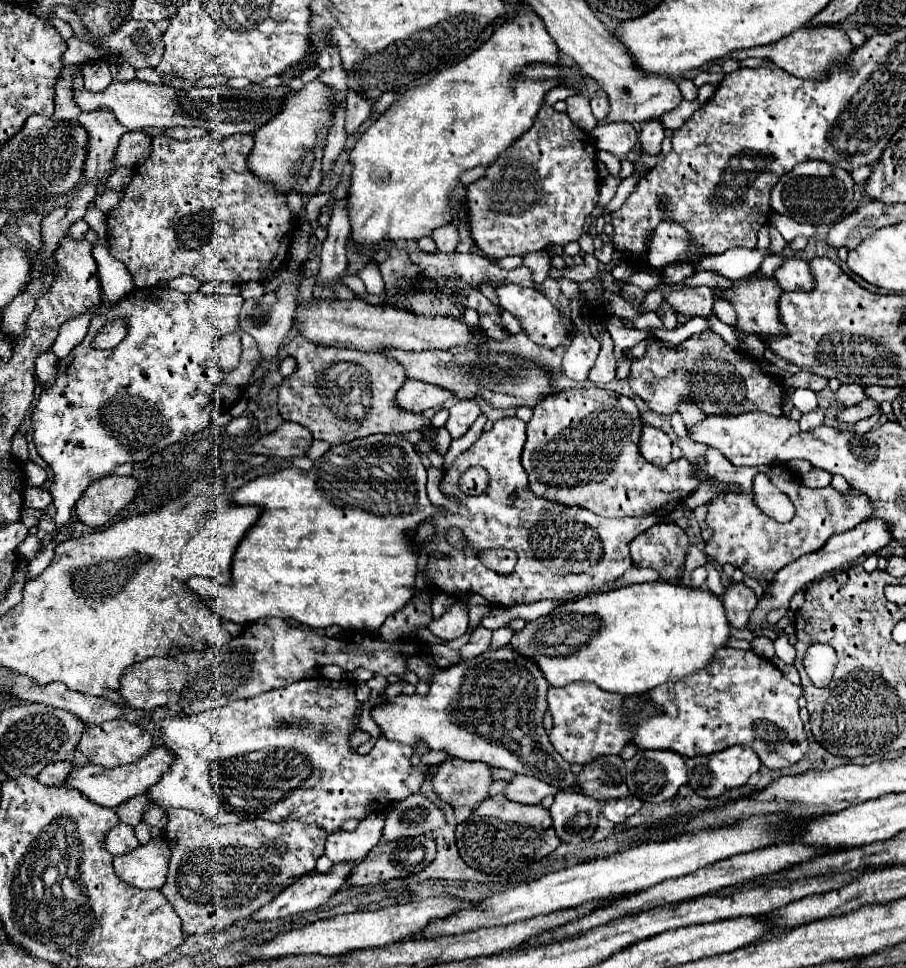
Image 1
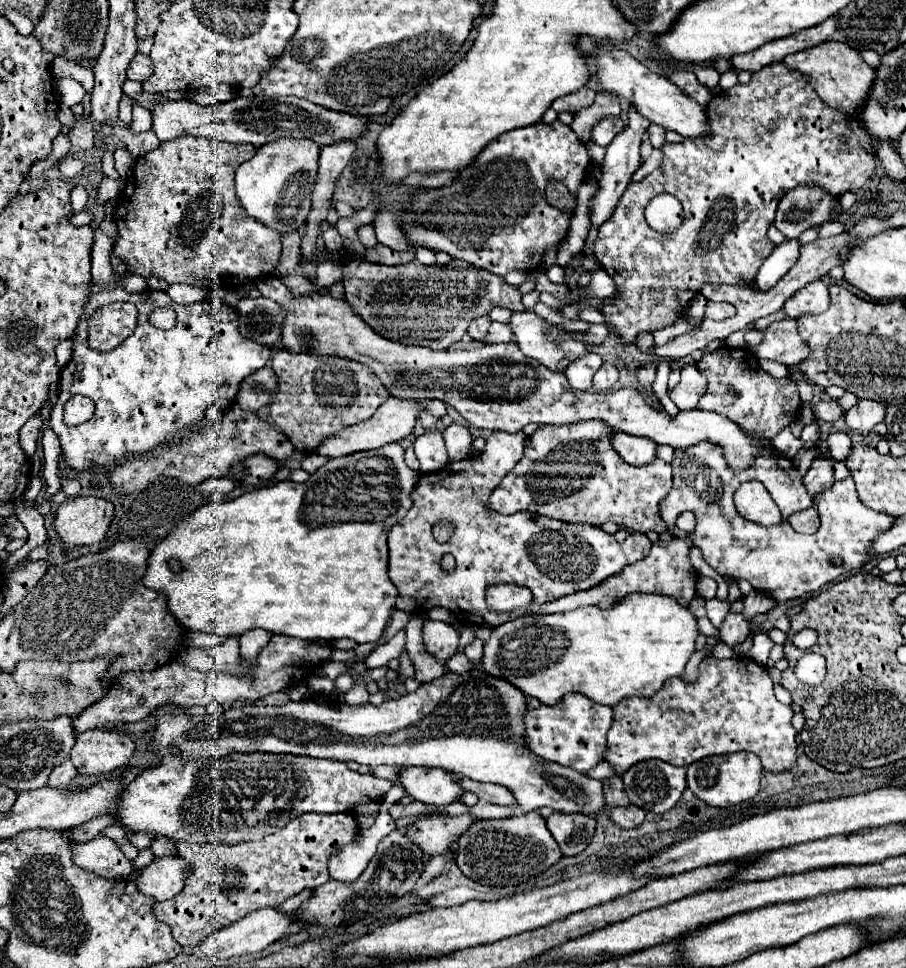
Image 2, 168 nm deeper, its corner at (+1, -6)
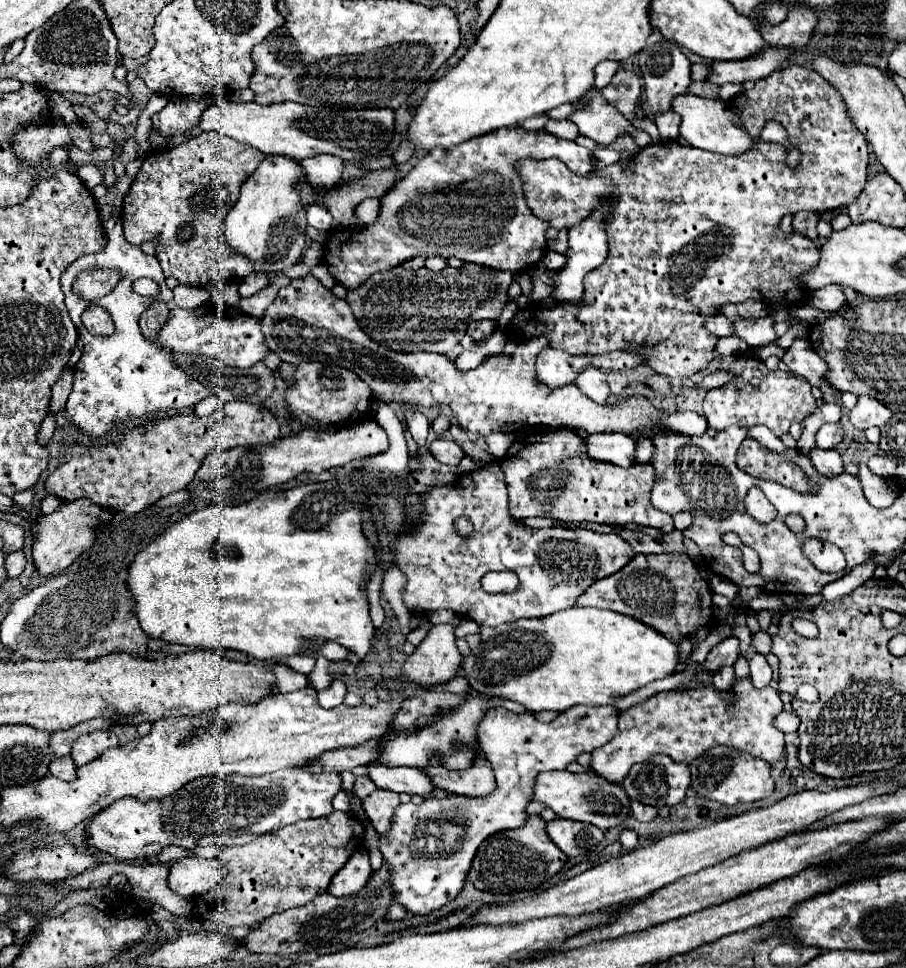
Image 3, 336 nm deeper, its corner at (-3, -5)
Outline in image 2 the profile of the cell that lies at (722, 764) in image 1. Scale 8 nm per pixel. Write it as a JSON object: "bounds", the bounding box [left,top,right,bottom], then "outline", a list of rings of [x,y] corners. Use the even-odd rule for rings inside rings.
{"bounds":[687,752,763,808],"outline":[[[739,752],[739,754],[721,754],[697,760],[695,764],[687,766],[687,786],[689,790],[703,802],[715,808],[735,806],[739,802],[751,800],[761,790],[761,776],[763,766],[755,754]]]}

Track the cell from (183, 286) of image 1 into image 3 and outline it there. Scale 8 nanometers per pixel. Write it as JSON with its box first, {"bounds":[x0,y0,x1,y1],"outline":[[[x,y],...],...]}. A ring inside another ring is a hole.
{"bounds":[173,285,211,309],"outline":[[[177,285],[173,289],[173,295],[175,303],[183,309],[195,309],[211,299],[211,293],[205,287],[187,287],[187,285]]]}

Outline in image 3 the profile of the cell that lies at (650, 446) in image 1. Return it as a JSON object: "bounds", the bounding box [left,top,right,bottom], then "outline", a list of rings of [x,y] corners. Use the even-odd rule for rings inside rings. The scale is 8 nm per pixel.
{"bounds":[587,433,637,467],"outline":[[[599,433],[587,437],[587,453],[599,461],[611,461],[619,467],[635,465],[637,441],[629,435],[619,433]]]}

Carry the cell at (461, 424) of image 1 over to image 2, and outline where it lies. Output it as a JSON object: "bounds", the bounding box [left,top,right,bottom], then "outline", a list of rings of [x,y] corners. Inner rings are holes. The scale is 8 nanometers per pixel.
{"bounds":[443,424,471,462],"outline":[[[451,424],[449,428],[443,430],[443,442],[449,454],[449,462],[465,460],[471,454],[471,434],[465,426],[461,424]]]}

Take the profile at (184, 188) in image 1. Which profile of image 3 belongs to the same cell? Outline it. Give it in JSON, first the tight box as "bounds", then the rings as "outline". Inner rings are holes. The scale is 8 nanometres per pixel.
{"bounds":[121,131,263,287],"outline":[[[215,131],[199,133],[177,147],[147,155],[123,201],[121,221],[125,239],[141,245],[155,237],[167,237],[167,249],[159,247],[155,257],[165,277],[175,277],[181,285],[205,287],[229,281],[231,277],[247,277],[255,263],[247,255],[233,253],[225,243],[223,219],[235,205],[241,183],[263,157],[261,151]]]}

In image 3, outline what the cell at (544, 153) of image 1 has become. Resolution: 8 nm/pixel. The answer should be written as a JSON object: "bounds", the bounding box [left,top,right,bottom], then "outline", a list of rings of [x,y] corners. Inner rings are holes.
{"bounds":[325,127,593,289],"outline":[[[505,127],[491,131],[491,135],[471,139],[471,143],[461,143],[459,147],[429,151],[389,193],[383,195],[381,213],[375,225],[331,231],[325,253],[329,273],[351,289],[373,273],[401,265],[417,255],[457,257],[513,275],[527,273],[543,259],[545,233],[549,229],[549,225],[527,207],[521,187],[519,193],[513,187],[513,181],[523,181],[517,163],[527,157],[555,157],[577,175],[587,175],[593,169],[591,151],[575,141],[559,139],[545,129],[523,131]]]}

